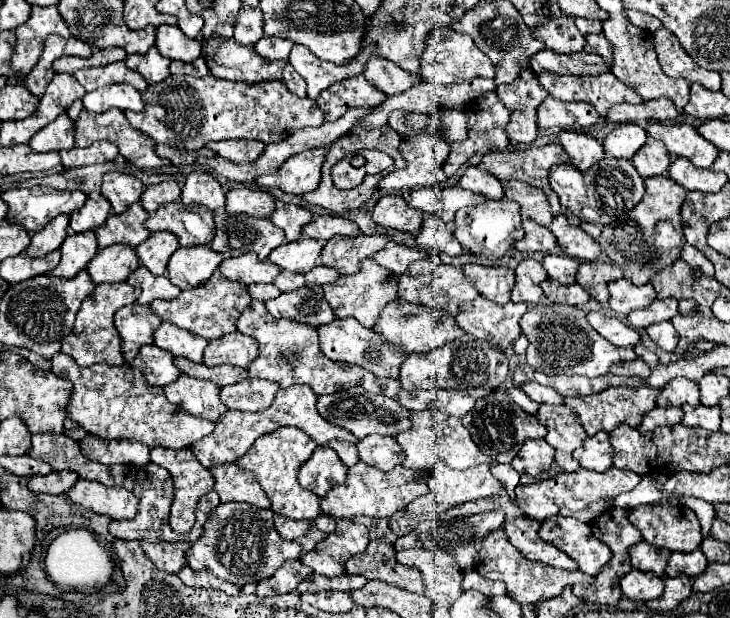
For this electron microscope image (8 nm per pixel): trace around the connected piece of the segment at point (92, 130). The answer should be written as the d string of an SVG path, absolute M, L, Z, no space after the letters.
M110 108L108 112L102 112L102 114L94 114L94 112L84 110L78 116L78 120L76 120L76 146L90 146L98 140L108 140L108 142L118 144L120 154L138 168L158 168L158 166L170 164L168 158L158 158L156 156L156 152L154 152L156 142L150 136L146 136L146 134L138 132L136 128L132 128L130 122L126 120L124 112L118 110L118 108Z

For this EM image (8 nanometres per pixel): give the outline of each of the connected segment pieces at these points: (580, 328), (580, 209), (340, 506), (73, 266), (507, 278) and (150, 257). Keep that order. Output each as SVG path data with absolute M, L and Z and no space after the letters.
M538 304L530 308L520 320L522 332L530 340L526 350L528 364L544 374L568 374L568 376L602 376L608 374L610 364L616 362L630 362L636 360L632 348L618 348L606 342L586 320L586 312L576 306L562 306L562 304Z
M604 158L588 170L578 170L566 162L550 168L548 180L564 208L572 210L582 222L592 222L598 226L620 220L626 212L636 208L644 196L644 180L632 166L632 160Z
M359 461L349 468L344 486L336 486L324 498L320 498L320 508L324 514L330 514L334 518L354 518L354 516L388 518L394 512L406 508L414 498L426 494L426 480L430 480L430 472L408 470L404 466L396 466L390 472L380 472Z
M92 230L84 234L70 234L60 246L62 260L50 274L72 278L88 266L88 262L94 258L96 252L98 252L98 244L96 244L96 236Z
M466 264L464 276L478 288L478 292L484 298L488 298L496 304L510 302L510 292L514 286L514 270L496 268L496 266Z
M152 232L148 236L148 240L144 240L138 248L136 254L140 258L140 262L152 272L152 274L164 274L166 272L166 264L170 260L170 256L174 254L174 250L178 248L178 240L174 234L170 232Z

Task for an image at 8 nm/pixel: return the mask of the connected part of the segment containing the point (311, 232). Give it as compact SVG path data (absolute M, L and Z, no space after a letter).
M332 214L318 216L314 222L306 224L302 228L302 232L314 240L330 240L332 236L350 236L352 238L352 236L360 234L358 226L352 220L342 218L342 216L332 216Z

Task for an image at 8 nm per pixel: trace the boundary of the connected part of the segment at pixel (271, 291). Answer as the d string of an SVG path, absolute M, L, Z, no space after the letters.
M250 284L248 292L250 292L252 300L260 300L260 302L266 302L266 300L280 296L280 290L274 284Z

